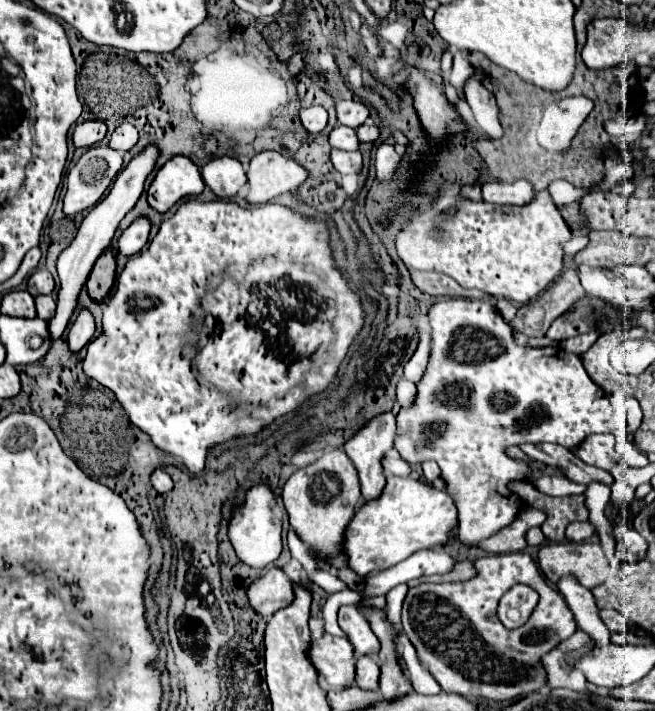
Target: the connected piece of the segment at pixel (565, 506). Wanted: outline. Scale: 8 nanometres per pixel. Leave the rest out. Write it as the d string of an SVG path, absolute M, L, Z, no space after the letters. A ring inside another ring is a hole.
M527 480L509 482L509 490L517 494L527 506L543 510L547 520L543 522L543 534L549 542L567 542L565 528L571 522L587 522L589 514L585 508L585 496L565 496L565 498L551 498L535 490Z

